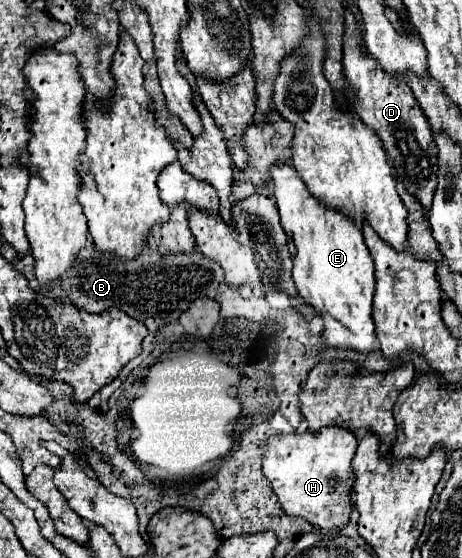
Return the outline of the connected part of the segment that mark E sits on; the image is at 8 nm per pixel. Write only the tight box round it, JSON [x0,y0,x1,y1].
[270,164,376,354]

